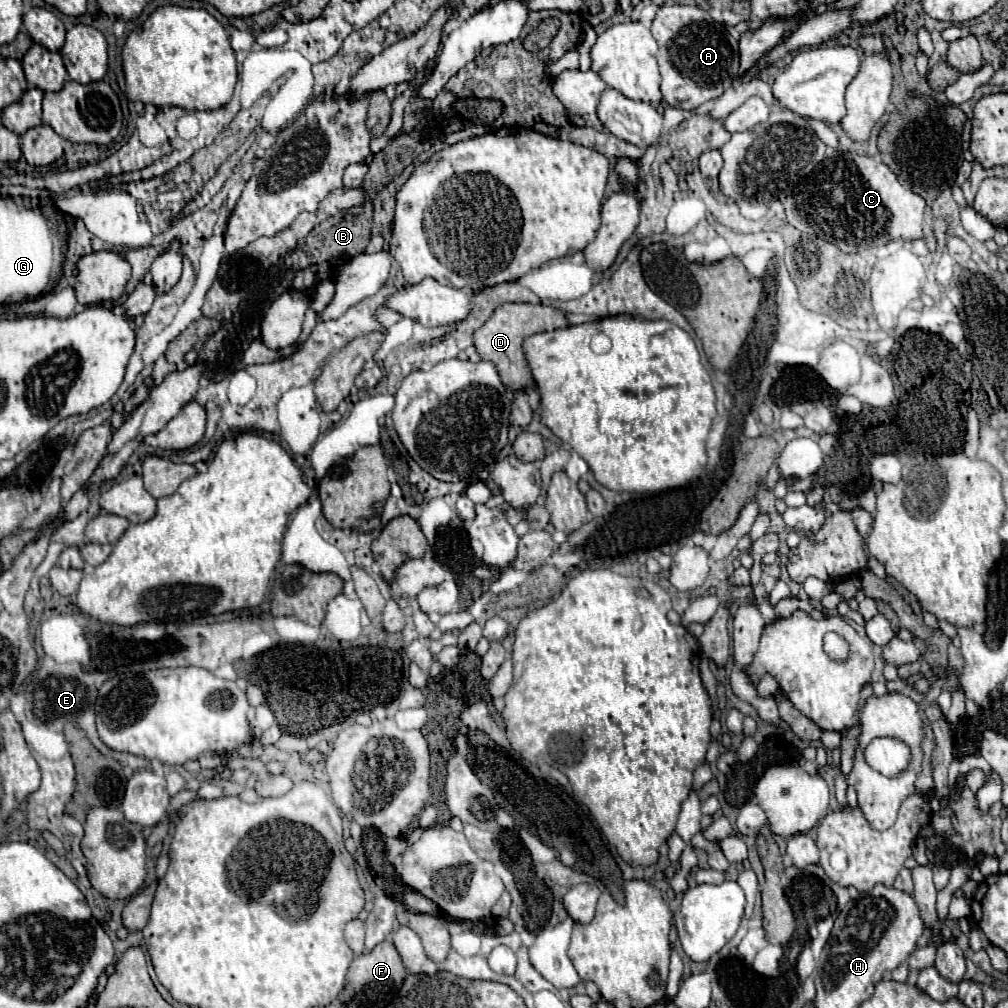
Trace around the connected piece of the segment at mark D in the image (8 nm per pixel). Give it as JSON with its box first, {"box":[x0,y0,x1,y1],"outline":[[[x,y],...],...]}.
{"box":[473,303,567,391],"outline":[[[503,303],[491,313],[491,317],[485,321],[485,325],[473,333],[473,343],[475,343],[475,349],[481,355],[481,359],[495,365],[503,385],[509,387],[511,391],[521,391],[531,381],[531,373],[529,373],[529,367],[523,357],[523,349],[521,349],[523,339],[533,333],[551,331],[551,329],[559,329],[565,325],[567,325],[565,313],[557,311],[553,307],[529,305],[529,303]]]}

